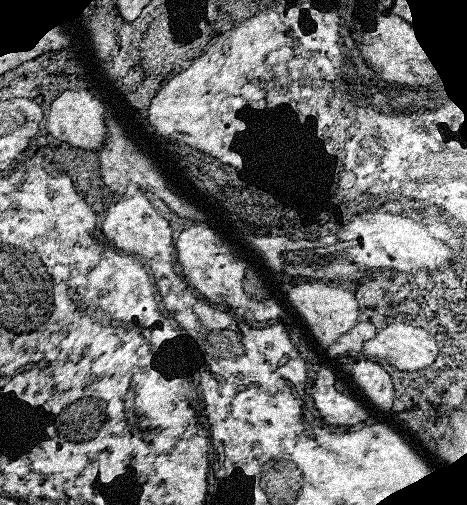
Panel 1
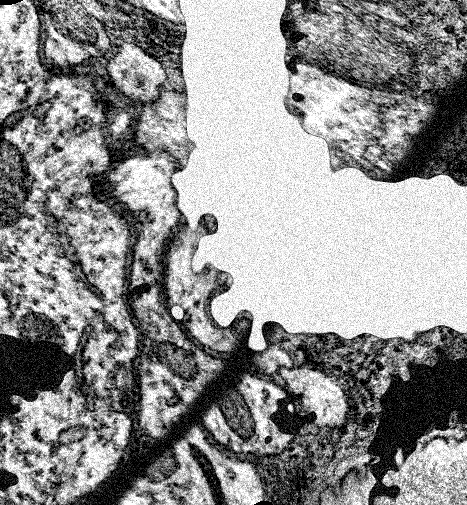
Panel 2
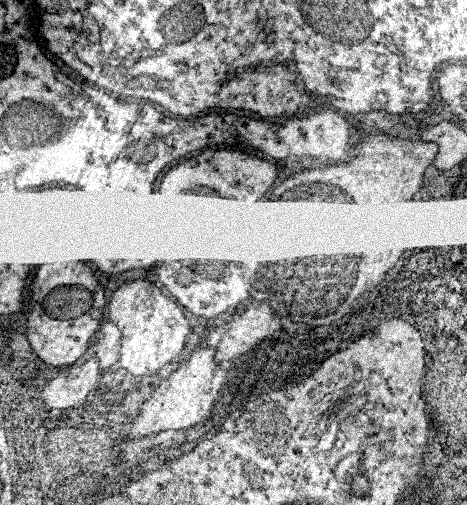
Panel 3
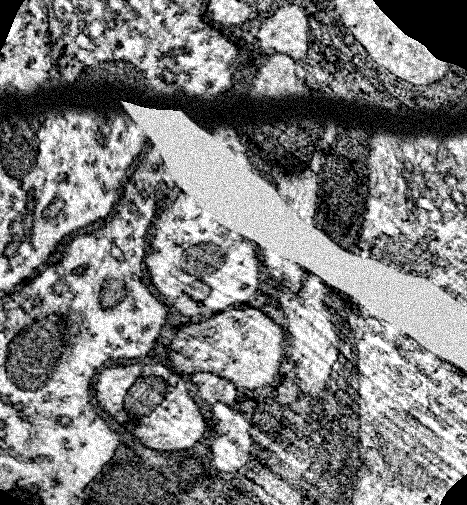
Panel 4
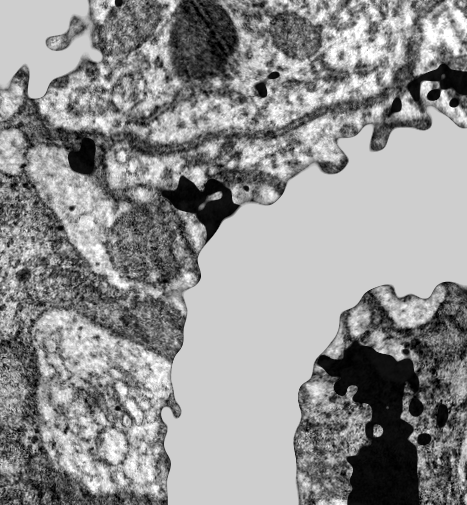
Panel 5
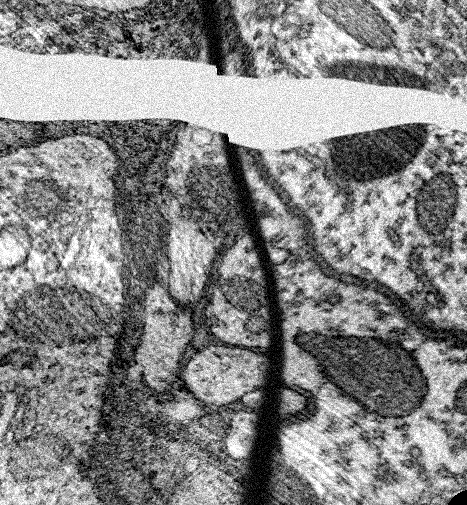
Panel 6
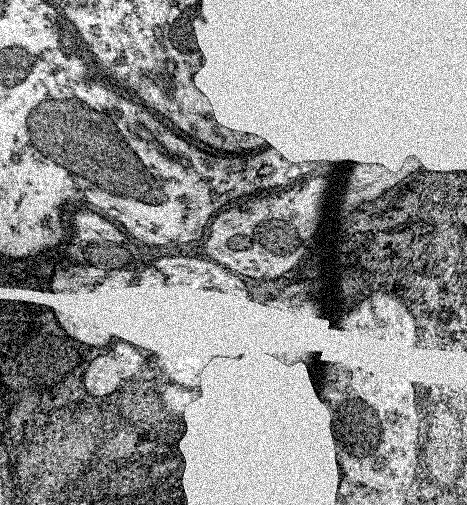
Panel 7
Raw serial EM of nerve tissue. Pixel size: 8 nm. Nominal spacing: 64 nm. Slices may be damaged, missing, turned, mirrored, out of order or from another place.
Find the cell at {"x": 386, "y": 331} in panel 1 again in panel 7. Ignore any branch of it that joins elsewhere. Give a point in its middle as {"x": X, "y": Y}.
{"x": 108, "y": 372}

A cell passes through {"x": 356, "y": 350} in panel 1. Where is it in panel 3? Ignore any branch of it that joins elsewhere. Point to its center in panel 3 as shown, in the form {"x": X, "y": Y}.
{"x": 108, "y": 346}

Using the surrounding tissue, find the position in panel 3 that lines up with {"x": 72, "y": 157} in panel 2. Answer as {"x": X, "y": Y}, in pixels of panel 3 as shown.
{"x": 353, "y": 85}

